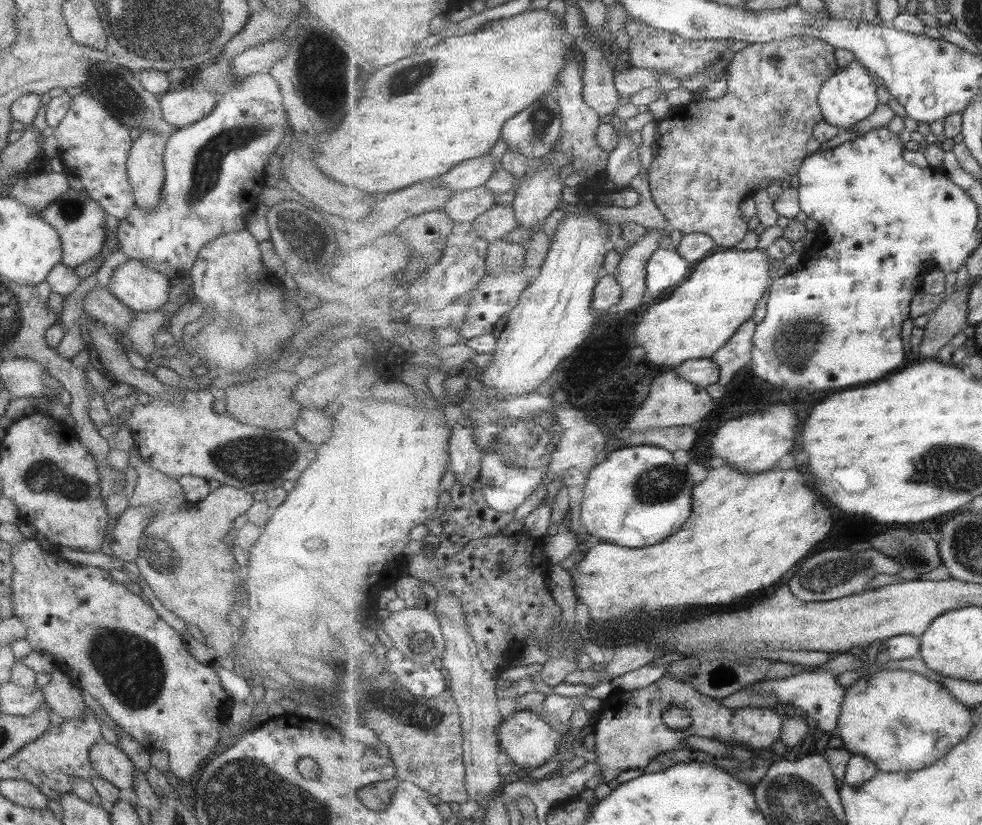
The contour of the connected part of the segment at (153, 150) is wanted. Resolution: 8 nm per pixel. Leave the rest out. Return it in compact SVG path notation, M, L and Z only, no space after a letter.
M146 130L132 142L127 172L138 208L154 210L160 202L166 176L163 156L167 140L168 135Z

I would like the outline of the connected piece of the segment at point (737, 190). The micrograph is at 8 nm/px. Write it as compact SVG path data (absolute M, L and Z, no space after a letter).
M802 36L788 37L787 39L775 40L769 43L748 44L744 47L730 63L727 68L727 92L721 98L710 98L691 101L689 104L671 108L668 122L661 122L656 128L655 158L650 168L650 187L655 204L671 223L672 228L680 230L683 234L709 234L714 238L717 245L726 249L735 249L740 242L744 242L746 234L750 232L748 219L742 214L742 202L748 200L761 191L760 186L764 180L768 182L780 181L785 185L792 180L794 174L800 174L804 163L810 153L806 150L808 142L815 137L816 127L825 120L823 107L820 104L820 95L826 82L841 70L835 47L818 38L806 38Z

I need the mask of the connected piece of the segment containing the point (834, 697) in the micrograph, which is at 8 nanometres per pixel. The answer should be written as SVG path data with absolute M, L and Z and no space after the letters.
M804 672L790 678L770 678L757 683L756 688L750 686L750 689L763 696L774 693L779 702L801 707L819 729L830 735L838 732L846 694L848 694L848 688L840 684L838 675L830 672Z

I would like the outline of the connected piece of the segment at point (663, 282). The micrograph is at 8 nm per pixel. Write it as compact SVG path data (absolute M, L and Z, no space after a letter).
M660 248L649 263L648 288L652 300L662 296L666 290L686 282L691 265L675 248Z

